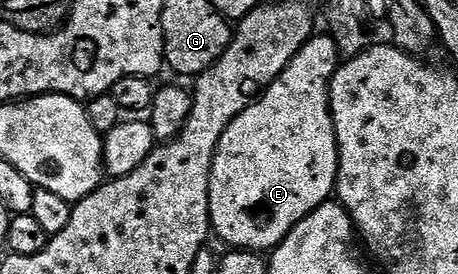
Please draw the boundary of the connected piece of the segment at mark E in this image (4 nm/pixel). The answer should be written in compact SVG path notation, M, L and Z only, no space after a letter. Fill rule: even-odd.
M322 32L320 34L318 33L306 40L303 48L299 48L299 52L291 60L289 67L265 89L265 93L261 97L254 100L239 116L235 116L235 120L231 120L227 132L223 132L223 140L219 140L219 148L215 152L215 160L211 168L209 221L212 233L216 237L218 234L226 242L226 247L258 252L272 251L310 212L319 208L324 202L330 201L331 195L334 193L337 185L337 137L335 136L335 124L331 116L331 108L329 107L329 85L339 65L339 57L337 58L339 47L337 41L328 33Z

